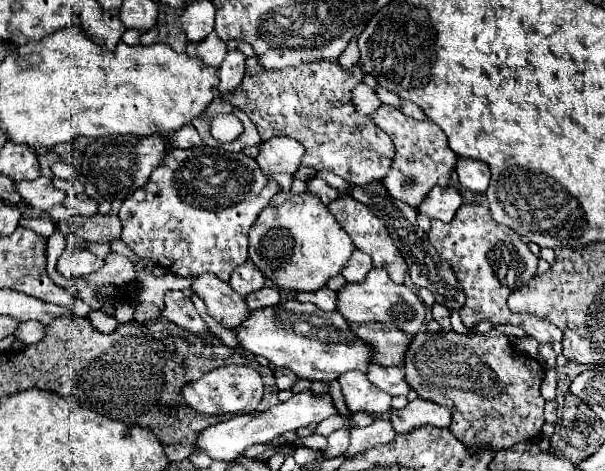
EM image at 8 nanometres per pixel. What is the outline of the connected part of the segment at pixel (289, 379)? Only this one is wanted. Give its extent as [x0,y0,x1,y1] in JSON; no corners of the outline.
[275,369,297,389]

